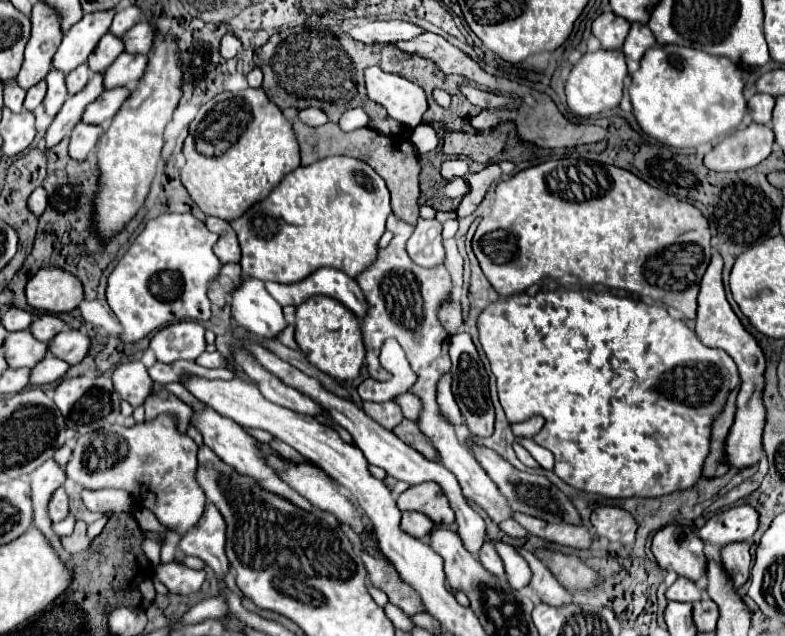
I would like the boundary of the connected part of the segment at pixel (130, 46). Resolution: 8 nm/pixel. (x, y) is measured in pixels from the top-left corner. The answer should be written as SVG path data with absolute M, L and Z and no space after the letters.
M141 21L135 27L131 27L125 37L125 51L127 53L143 53L149 55L153 49L153 39L155 39L155 27L149 21Z

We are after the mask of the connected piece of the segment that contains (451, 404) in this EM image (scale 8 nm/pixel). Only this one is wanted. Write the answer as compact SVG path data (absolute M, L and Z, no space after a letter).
M445 373L439 383L437 383L437 407L439 407L439 413L453 425L453 427L459 427L463 423L463 417L459 413L459 407L453 399L453 393L451 393L451 375Z

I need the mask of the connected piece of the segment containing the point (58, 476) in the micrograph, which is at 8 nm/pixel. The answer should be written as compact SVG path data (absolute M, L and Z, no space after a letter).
M55 459L45 461L41 467L37 467L37 471L31 473L31 499L33 499L33 509L35 509L35 525L51 539L53 547L59 553L63 551L63 547L59 543L59 537L51 531L51 521L47 517L45 503L49 501L49 495L65 483L65 479L67 475Z

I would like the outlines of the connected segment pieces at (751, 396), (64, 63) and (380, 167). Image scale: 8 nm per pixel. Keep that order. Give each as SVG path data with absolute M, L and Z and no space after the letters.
M713 251L713 259L711 259L711 263L709 263L705 275L703 275L703 281L701 281L695 333L701 339L701 343L727 351L731 355L731 359L735 361L737 369L739 369L741 387L739 387L739 393L737 393L737 413L735 413L735 423L733 423L729 437L727 437L727 443L725 443L725 453L727 453L727 463L731 467L745 469L745 467L757 463L761 459L761 453L763 453L761 439L763 439L765 413L767 413L765 403L763 403L765 355L763 355L761 347L757 345L755 337L745 331L739 317L733 313L733 309L731 309L731 305L725 297L721 271L723 271L723 259L717 251Z
M109 9L103 13L85 13L81 21L77 21L63 37L55 57L53 67L69 73L77 65L87 63L89 53L95 49L99 39L109 31L109 25L115 17L117 9Z
M289 107L283 113L287 119L293 121L293 129L301 145L301 165L309 165L329 155L349 155L349 157L361 159L369 163L385 179L387 189L391 193L393 213L411 225L417 223L419 219L419 205L417 205L419 201L419 163L415 159L415 147L411 145L409 139L397 137L397 135L383 135L373 129L357 129L353 133L345 133L337 123L331 123L331 121L321 127L309 127L297 117L299 111L295 107Z

